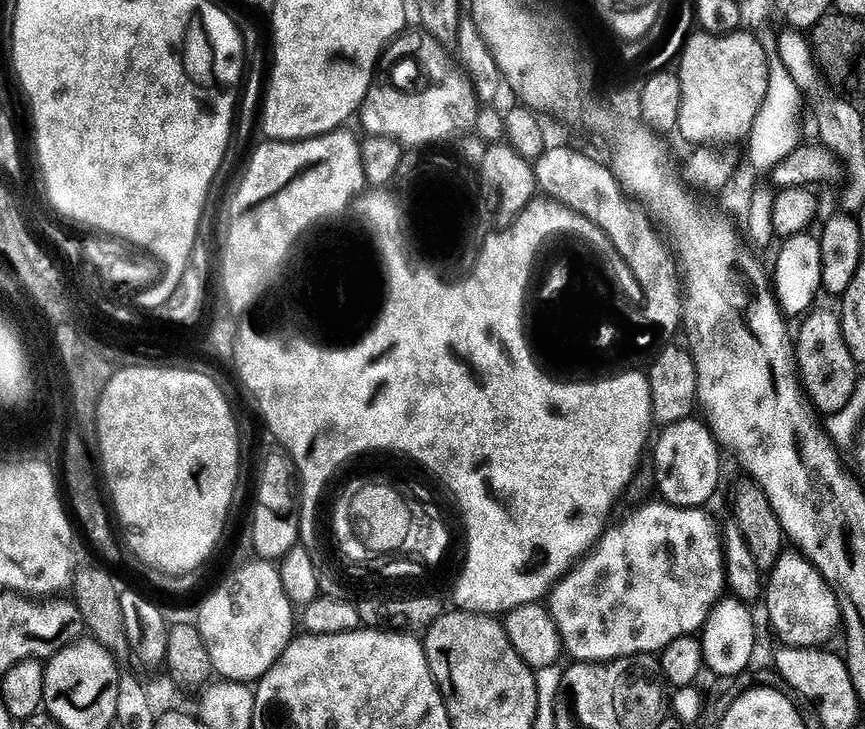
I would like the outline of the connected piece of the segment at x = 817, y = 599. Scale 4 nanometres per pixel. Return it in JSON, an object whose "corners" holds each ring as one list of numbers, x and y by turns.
{"corners":[[783,551,771,568,770,580,766,582,764,603,771,626,776,630,782,644,787,647,815,647,826,634,822,618,835,619,837,600,819,571,799,551]]}

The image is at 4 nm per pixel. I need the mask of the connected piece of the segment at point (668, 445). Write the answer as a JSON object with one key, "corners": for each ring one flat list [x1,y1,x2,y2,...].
{"corners":[[689,418,677,424,669,424,663,429,660,441,656,444,656,453,652,460,656,463,656,488,661,492,663,503,676,508,704,508,720,482,720,450,718,440,711,427,703,419]]}

